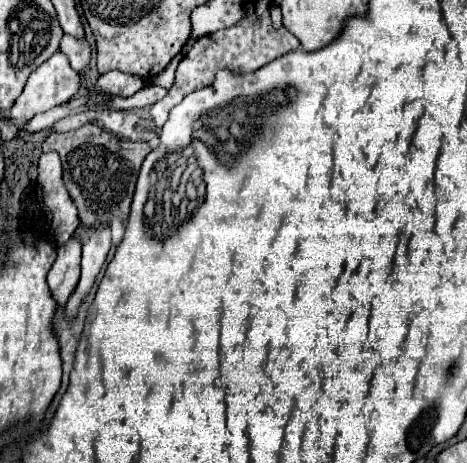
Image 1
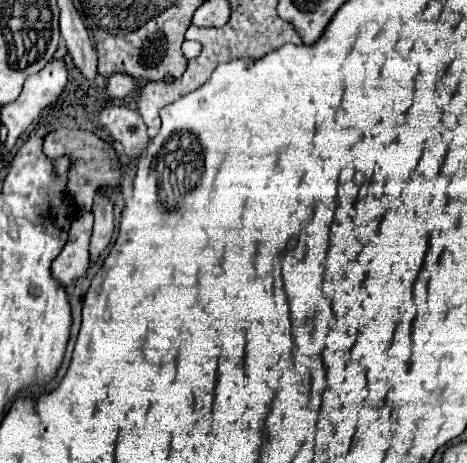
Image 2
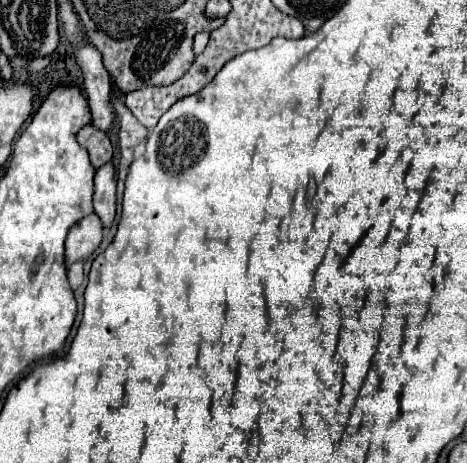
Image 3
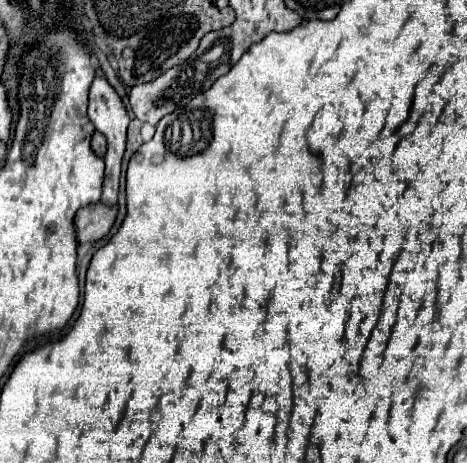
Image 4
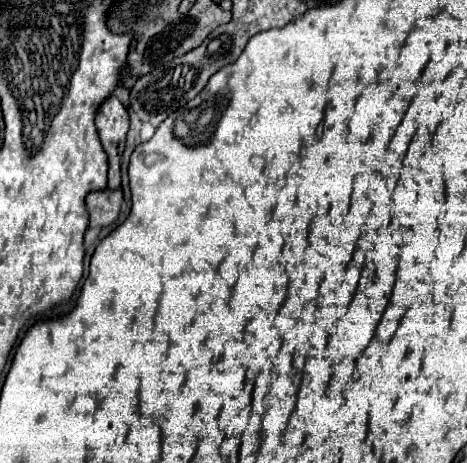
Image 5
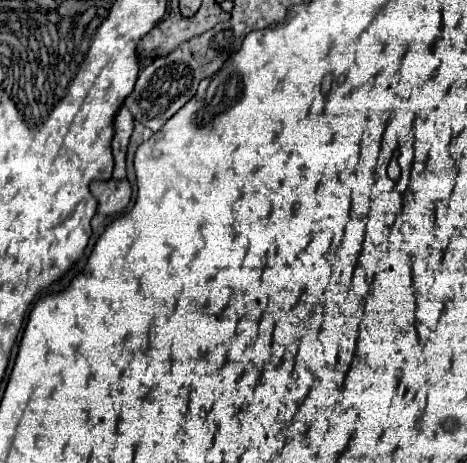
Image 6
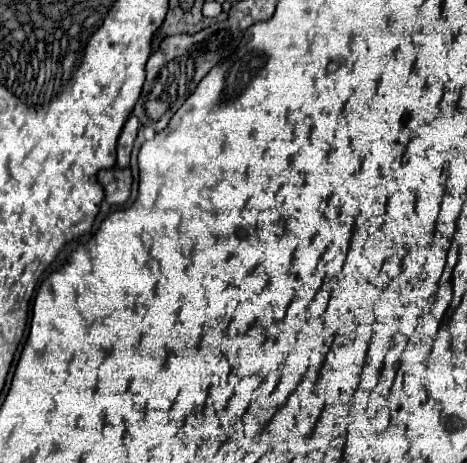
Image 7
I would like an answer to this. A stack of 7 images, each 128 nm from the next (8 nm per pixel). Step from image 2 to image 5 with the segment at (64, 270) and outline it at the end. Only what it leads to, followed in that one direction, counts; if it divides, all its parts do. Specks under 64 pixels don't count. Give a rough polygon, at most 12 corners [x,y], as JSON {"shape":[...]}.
{"shape":[[122,190],[88,194],[88,226],[118,220]]}

